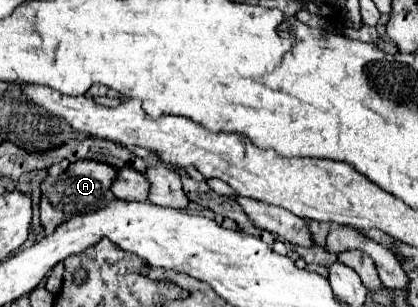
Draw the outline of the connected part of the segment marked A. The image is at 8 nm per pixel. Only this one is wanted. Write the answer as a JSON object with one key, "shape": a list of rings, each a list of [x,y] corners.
{"shape":[[[76,161],[76,163],[70,163],[64,173],[56,177],[48,175],[40,183],[40,221],[44,231],[50,235],[66,219],[88,211],[96,211],[106,203],[114,201],[116,197],[110,191],[110,183],[114,181],[114,175],[116,171],[110,165],[98,163],[98,161]]]}

